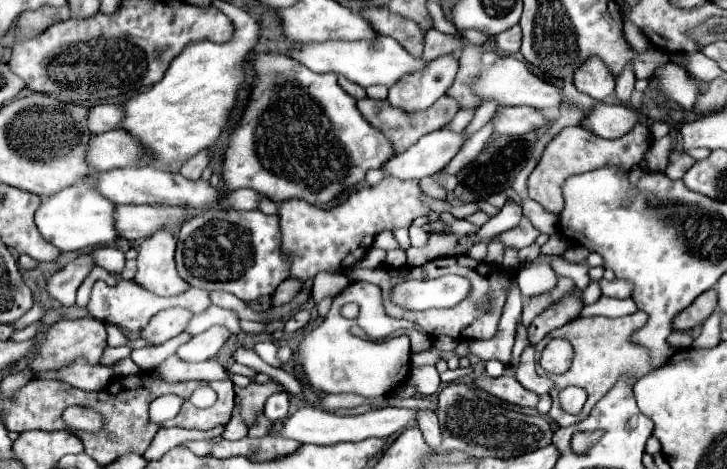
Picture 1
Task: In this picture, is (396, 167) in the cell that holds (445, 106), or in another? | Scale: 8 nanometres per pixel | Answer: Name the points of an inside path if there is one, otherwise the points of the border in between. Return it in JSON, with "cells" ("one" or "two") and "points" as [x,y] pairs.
{"cells":"two","points":[[396,153],[403,153],[423,136],[444,128]]}

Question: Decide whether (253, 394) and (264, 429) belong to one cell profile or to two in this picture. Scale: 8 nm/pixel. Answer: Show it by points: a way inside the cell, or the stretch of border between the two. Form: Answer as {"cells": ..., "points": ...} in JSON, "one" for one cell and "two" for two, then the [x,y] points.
{"cells":"two","points":[[247,426],[252,425],[259,412],[263,412]]}

